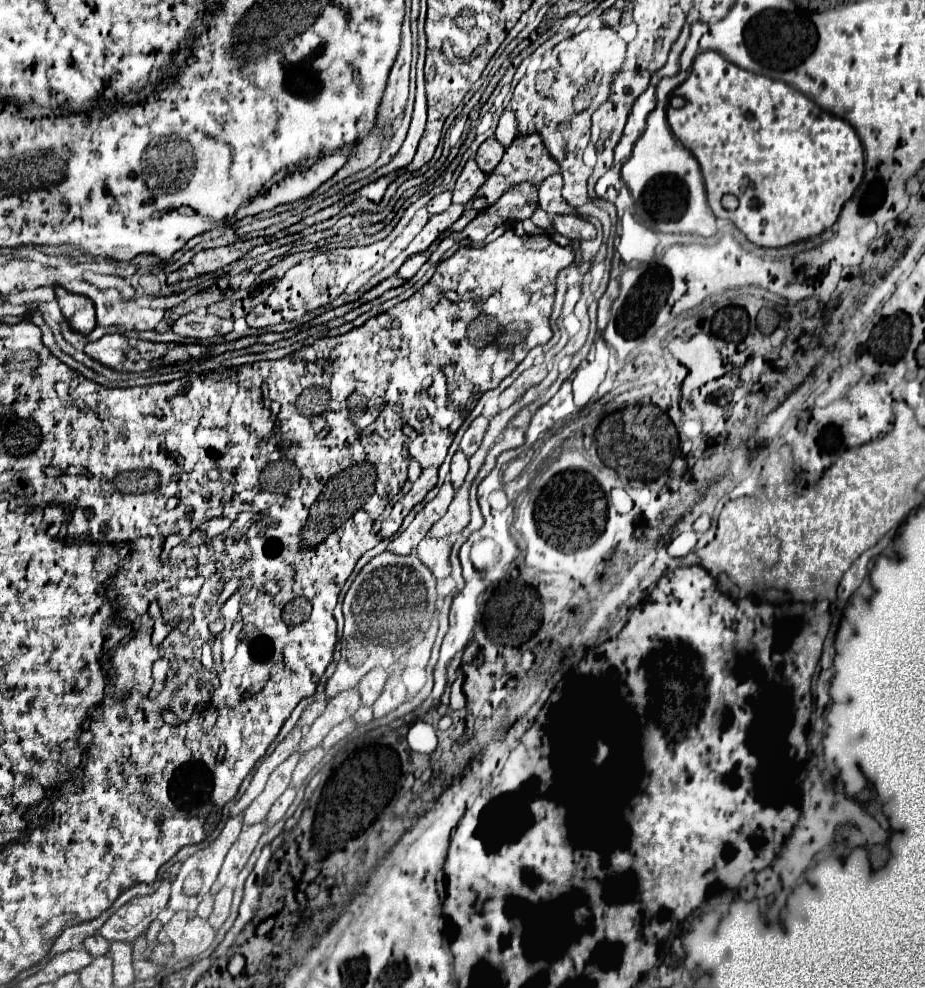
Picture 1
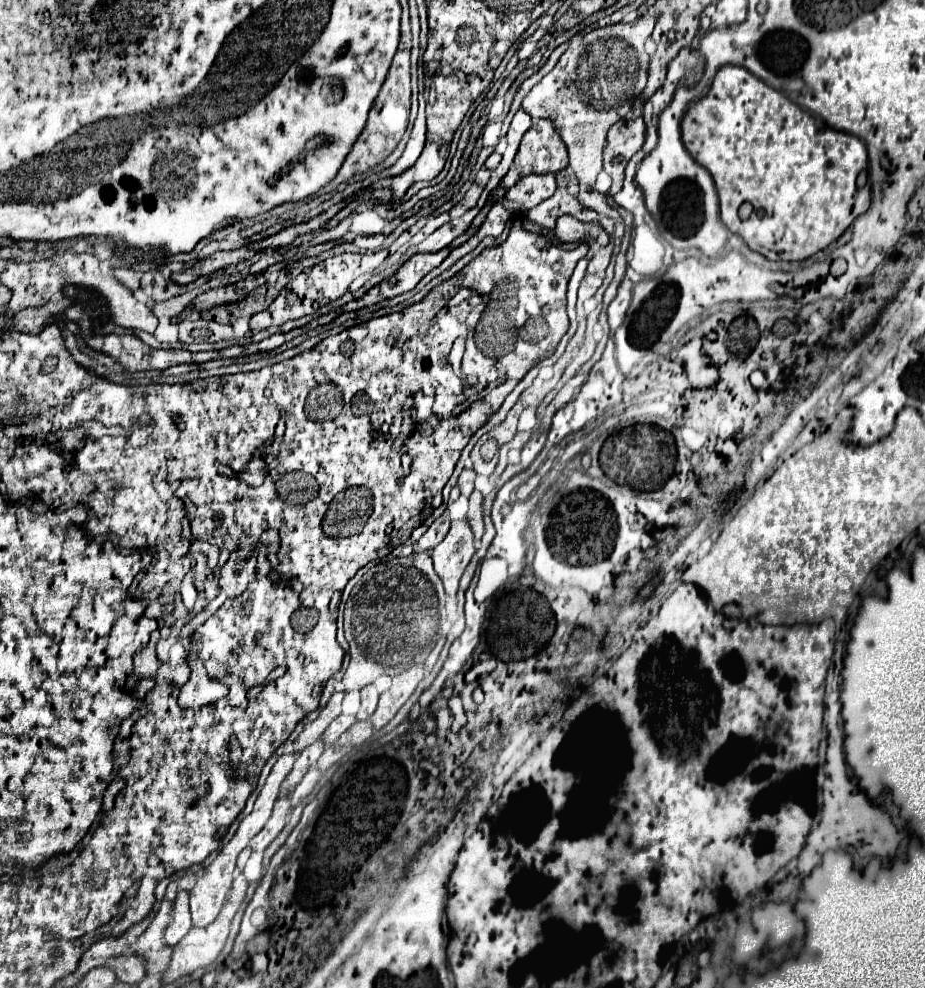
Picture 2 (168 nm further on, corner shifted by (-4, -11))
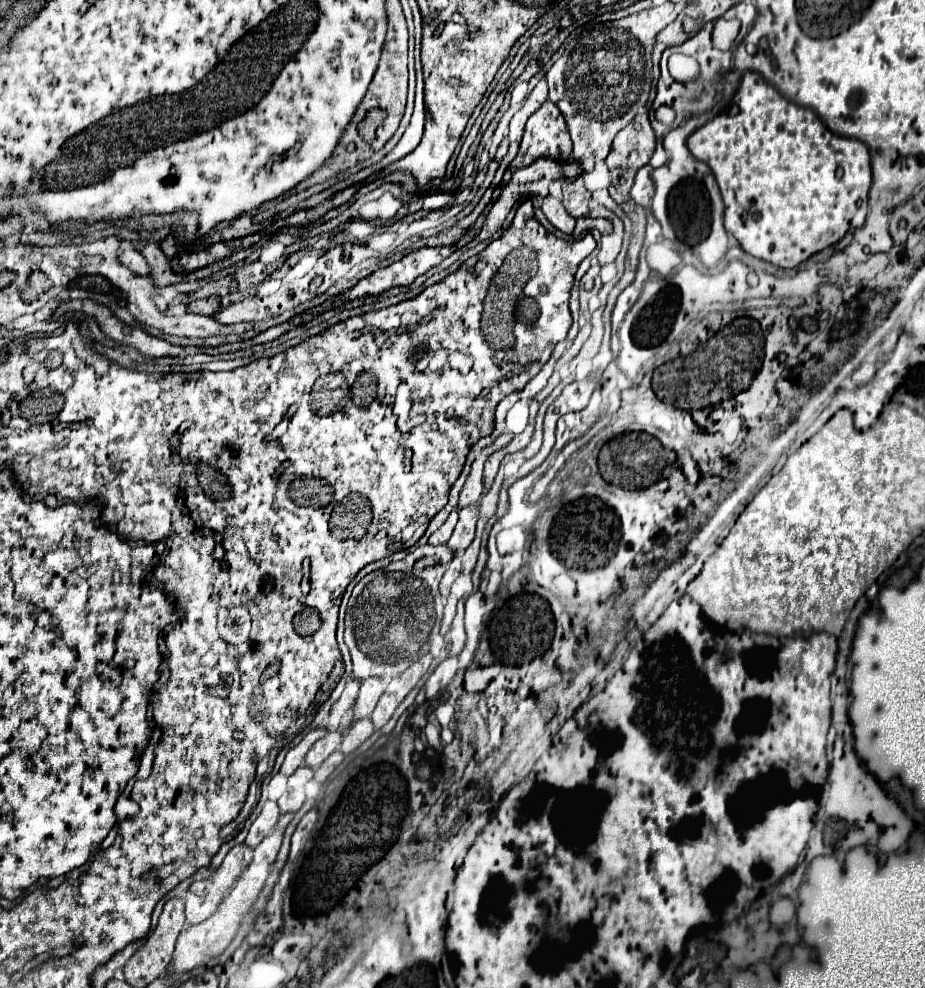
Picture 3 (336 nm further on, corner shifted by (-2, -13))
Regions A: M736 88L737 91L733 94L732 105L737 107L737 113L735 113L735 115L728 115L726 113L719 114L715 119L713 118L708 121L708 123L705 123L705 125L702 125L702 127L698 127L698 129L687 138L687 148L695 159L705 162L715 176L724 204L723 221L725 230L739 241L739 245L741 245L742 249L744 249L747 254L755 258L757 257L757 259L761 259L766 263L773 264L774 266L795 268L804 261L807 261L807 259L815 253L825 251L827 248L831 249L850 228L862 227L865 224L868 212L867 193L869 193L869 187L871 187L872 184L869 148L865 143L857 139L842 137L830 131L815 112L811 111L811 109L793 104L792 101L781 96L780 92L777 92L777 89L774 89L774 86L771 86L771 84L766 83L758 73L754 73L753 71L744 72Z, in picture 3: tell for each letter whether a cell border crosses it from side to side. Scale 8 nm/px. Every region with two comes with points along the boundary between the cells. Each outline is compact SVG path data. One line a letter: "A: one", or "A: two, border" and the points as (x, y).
A: one

